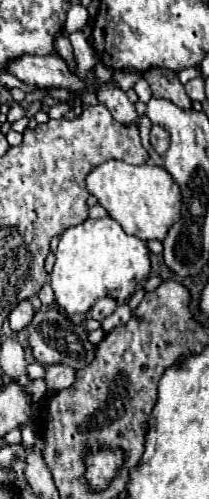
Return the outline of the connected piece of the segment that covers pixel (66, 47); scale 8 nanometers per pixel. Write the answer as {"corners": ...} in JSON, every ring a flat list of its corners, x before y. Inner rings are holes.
{"corners":[[62,32,60,38,56,38,56,52,58,52,62,58,74,58,74,54,72,54,72,44,70,44,66,32]]}

